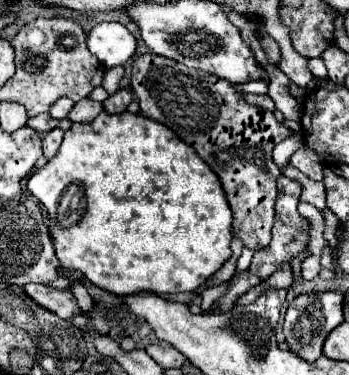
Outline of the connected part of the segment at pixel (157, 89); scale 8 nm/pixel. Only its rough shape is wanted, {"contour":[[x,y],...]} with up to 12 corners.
{"contour":[[144,54],[132,90],[212,166],[232,234],[270,244],[292,130],[214,74]]}

